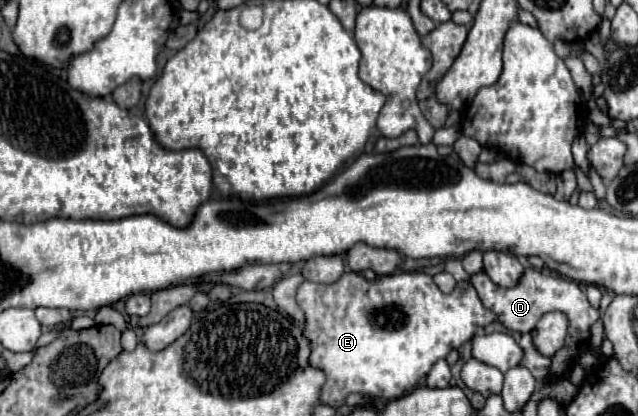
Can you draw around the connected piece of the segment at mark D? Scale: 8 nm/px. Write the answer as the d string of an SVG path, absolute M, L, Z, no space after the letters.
M525 269L521 279L517 281L515 287L499 287L495 285L485 273L475 273L471 275L471 285L475 285L475 291L481 299L481 303L491 309L497 319L503 323L505 329L509 331L519 331L519 333L529 333L535 323L551 311L559 311L565 313L569 319L569 331L567 331L567 339L563 349L559 349L555 353L555 357L551 357L551 367L549 367L549 379L547 381L557 381L563 379L567 375L567 371L575 365L575 361L579 359L581 353L591 349L591 327L601 319L601 311L591 307L591 303L587 301L587 295L581 291L581 287L565 277L557 277L557 275L549 275L545 271L537 271L537 269Z

